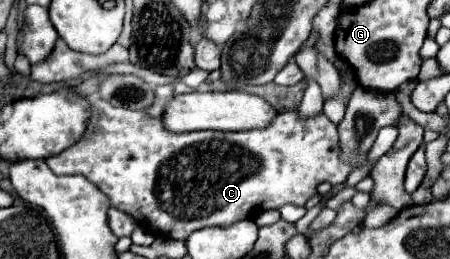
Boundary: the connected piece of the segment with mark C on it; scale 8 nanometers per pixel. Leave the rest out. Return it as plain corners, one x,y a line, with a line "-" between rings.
95,98
91,100
91,118
89,118
89,126
85,136
81,138
79,144
73,144
71,148
63,150
61,154
47,158
49,168
55,174
81,174
85,178
89,178
93,184
97,184
97,188
101,188
101,192
105,192
111,200
111,206
131,214
133,218
137,218
137,222
143,228
155,230
167,238
175,238
175,240
187,240
191,232
201,230
201,228
211,228
211,226
231,226
239,220
251,220
255,216
259,216
263,210
271,210
271,208
281,208
283,204
297,204
303,206
315,192
317,186
321,182
329,182
333,186
343,184
349,176
349,172
353,170
353,164
345,164
339,158
339,136
337,136
337,126
325,116
315,116
313,120
297,120
297,112
279,112
273,122
267,128
255,128
255,130
245,130
245,132
213,132
213,130
203,130
203,132
189,132
189,134
171,134
165,132
163,124
159,118
151,118
147,112
137,112
137,110
129,110
129,108
115,108
109,102

